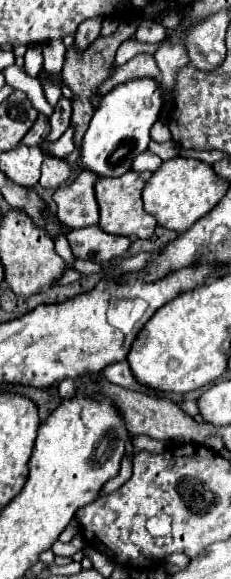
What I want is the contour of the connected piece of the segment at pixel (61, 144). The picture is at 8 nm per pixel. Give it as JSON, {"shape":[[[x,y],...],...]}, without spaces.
{"shape":[[[70,125],[65,133],[55,142],[43,142],[41,149],[52,153],[55,156],[64,158],[69,155],[74,149],[75,145],[73,143],[74,130]]]}

